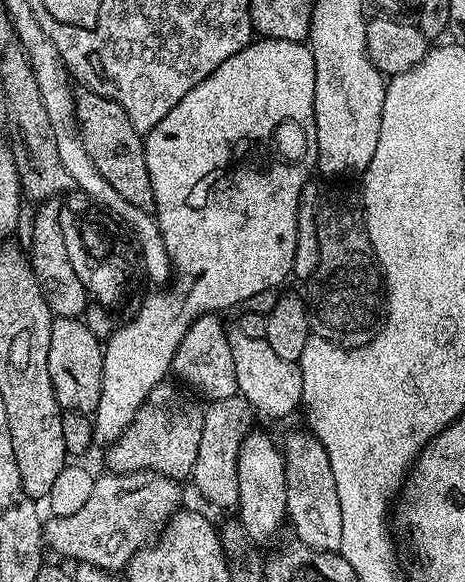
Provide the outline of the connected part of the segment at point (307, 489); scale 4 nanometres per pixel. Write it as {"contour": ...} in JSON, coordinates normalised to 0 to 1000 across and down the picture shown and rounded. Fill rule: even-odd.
{"contour":[[[639,739],[626,744],[613,756],[613,766],[609,759],[617,890],[645,933],[688,948],[725,948],[735,935],[738,890],[731,888],[720,818],[688,753],[667,741],[654,741]]]}

